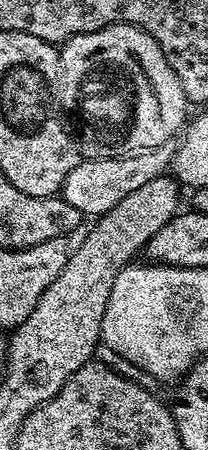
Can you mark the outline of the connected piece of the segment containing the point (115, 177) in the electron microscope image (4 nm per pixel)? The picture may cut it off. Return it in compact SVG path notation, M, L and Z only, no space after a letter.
M167 142L153 150L141 150L139 154L127 154L121 158L90 158L81 160L70 172L70 176L66 176L62 197L74 208L78 208L78 212L82 216L105 214L110 212L110 208L114 208L114 204L118 204L118 200L123 200L126 196L130 196L130 192L142 188L142 184L146 184L146 180L154 180L160 174L165 173L171 167L172 157L175 155L176 146L172 142Z

